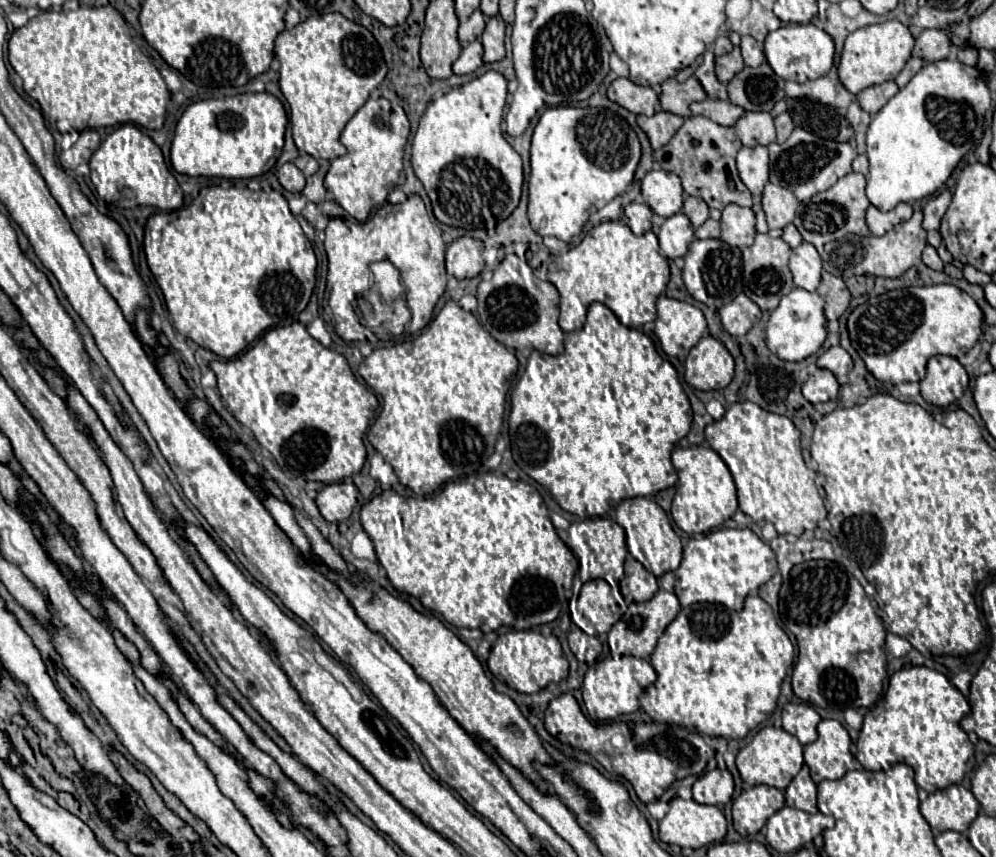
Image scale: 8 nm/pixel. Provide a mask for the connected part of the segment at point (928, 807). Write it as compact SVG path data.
M951 785L935 791L921 803L921 813L935 833L949 829L963 833L969 829L979 811L979 801L963 785Z

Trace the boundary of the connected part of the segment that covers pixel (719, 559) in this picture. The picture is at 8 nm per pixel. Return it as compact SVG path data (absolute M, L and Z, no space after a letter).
M715 529L701 539L689 539L677 571L661 577L661 587L679 597L681 605L721 603L727 609L743 609L745 597L767 583L777 571L775 553L751 529Z

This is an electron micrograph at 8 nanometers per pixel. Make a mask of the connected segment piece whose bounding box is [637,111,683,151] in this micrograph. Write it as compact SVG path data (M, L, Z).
M657 111L653 117L637 115L637 123L647 133L651 147L657 151L675 135L675 131L683 125L683 119L667 111Z

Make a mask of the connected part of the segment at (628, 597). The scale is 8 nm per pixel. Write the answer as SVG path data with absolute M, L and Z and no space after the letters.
M630 554L625 561L625 573L620 581L620 591L627 603L643 602L653 597L657 591L655 575Z

